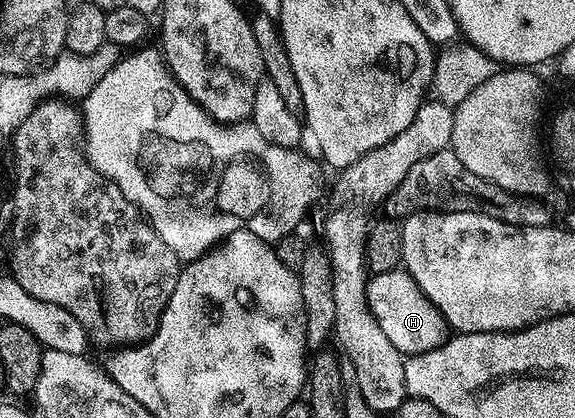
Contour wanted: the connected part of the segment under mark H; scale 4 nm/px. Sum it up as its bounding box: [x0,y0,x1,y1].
[367,268,450,357]

